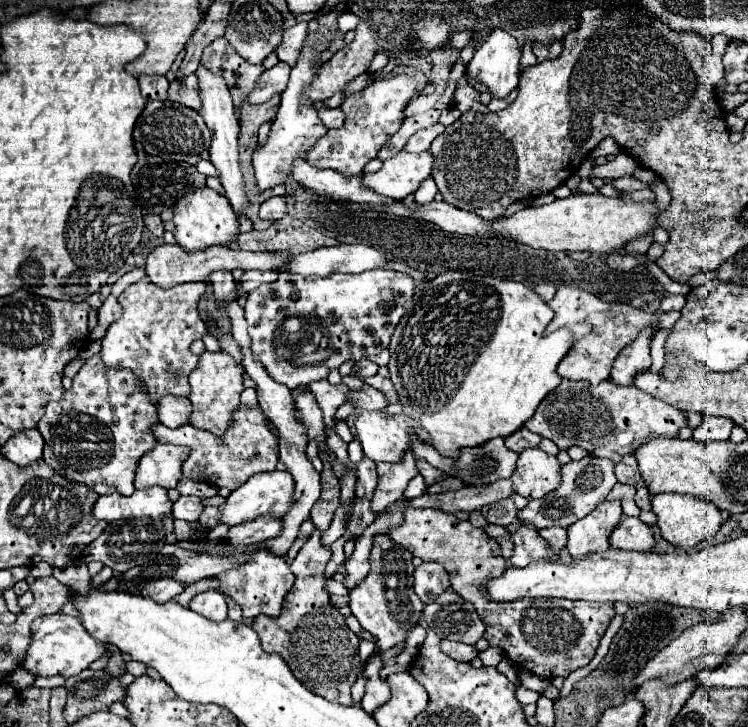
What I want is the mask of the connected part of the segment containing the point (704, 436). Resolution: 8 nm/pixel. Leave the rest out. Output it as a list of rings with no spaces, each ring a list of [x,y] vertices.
[[[704,416],[702,426],[694,430],[694,438],[698,442],[712,442],[712,440],[728,440],[732,430],[732,420],[722,416]]]

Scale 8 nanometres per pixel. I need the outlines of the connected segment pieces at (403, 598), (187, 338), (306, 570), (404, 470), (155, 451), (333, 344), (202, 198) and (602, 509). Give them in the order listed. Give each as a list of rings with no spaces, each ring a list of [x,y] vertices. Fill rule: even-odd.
[[[376,534],[370,550],[370,572],[368,576],[350,590],[350,610],[358,618],[360,626],[376,636],[376,646],[380,650],[388,650],[396,644],[404,642],[406,632],[418,624],[416,616],[424,610],[422,600],[414,592],[414,564],[412,552],[404,546],[388,540],[386,534]]]
[[[148,278],[130,284],[120,296],[118,302],[122,304],[122,318],[116,320],[106,336],[102,338],[102,360],[108,366],[114,368],[130,368],[132,372],[140,374],[140,380],[144,380],[148,394],[152,396],[152,402],[158,404],[160,396],[166,394],[176,394],[176,396],[188,396],[188,374],[192,368],[196,368],[198,356],[190,352],[190,344],[196,338],[202,338],[206,334],[206,324],[202,322],[198,314],[198,300],[206,290],[206,282],[188,282],[188,284],[178,284],[174,288],[160,288],[152,284]]]
[[[316,528],[308,542],[302,546],[290,570],[296,576],[296,582],[288,596],[284,598],[280,616],[258,616],[252,628],[256,630],[262,648],[266,652],[278,652],[284,656],[296,678],[310,688],[312,692],[324,696],[326,700],[352,704],[350,688],[360,674],[360,656],[358,644],[360,638],[346,626],[346,618],[330,604],[330,594],[326,590],[324,568],[332,556],[332,550],[322,544],[322,532]]]
[[[406,450],[400,462],[378,462],[378,486],[372,498],[372,512],[382,512],[392,500],[398,500],[410,482],[418,474],[416,456],[412,450]]]
[[[156,444],[148,454],[142,456],[134,486],[138,490],[162,486],[162,488],[174,488],[178,480],[182,478],[182,462],[188,458],[190,448],[174,446],[174,444]]]
[[[386,268],[362,274],[338,272],[326,278],[280,272],[276,282],[262,284],[248,294],[244,310],[252,352],[268,374],[290,390],[300,384],[326,380],[330,370],[340,368],[344,362],[360,362],[388,348],[396,324],[404,316],[404,304],[412,296],[414,280],[404,272]],[[290,316],[300,318],[304,324],[296,338],[282,334],[282,324]]]
[[[202,188],[184,196],[184,200],[180,200],[180,204],[176,204],[174,208],[172,222],[176,224],[176,232],[174,232],[176,242],[186,252],[208,250],[212,246],[228,246],[236,242],[236,238],[240,236],[240,224],[232,208],[228,208],[228,200],[224,200],[224,196],[220,196],[210,188]]]
[[[604,500],[600,502],[588,516],[574,522],[568,528],[568,552],[574,558],[602,552],[610,548],[608,532],[612,532],[612,526],[620,522],[622,508],[620,500]]]

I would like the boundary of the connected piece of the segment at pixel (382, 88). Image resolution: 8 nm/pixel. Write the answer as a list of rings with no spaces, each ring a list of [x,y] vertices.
[[[398,74],[388,78],[374,80],[362,92],[348,96],[342,102],[342,112],[346,114],[344,126],[336,132],[328,130],[306,154],[308,164],[314,168],[332,168],[344,172],[346,176],[362,174],[362,168],[376,158],[378,150],[388,142],[392,134],[396,134],[404,122],[404,110],[412,98],[418,96],[418,80],[410,74]]]

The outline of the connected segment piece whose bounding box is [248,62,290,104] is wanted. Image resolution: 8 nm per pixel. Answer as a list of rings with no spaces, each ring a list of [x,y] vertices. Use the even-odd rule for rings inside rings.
[[[278,62],[274,68],[266,70],[264,76],[260,76],[252,96],[248,96],[248,102],[258,104],[264,100],[270,100],[270,96],[284,92],[286,84],[288,84],[288,76],[290,76],[290,66],[286,62]]]

